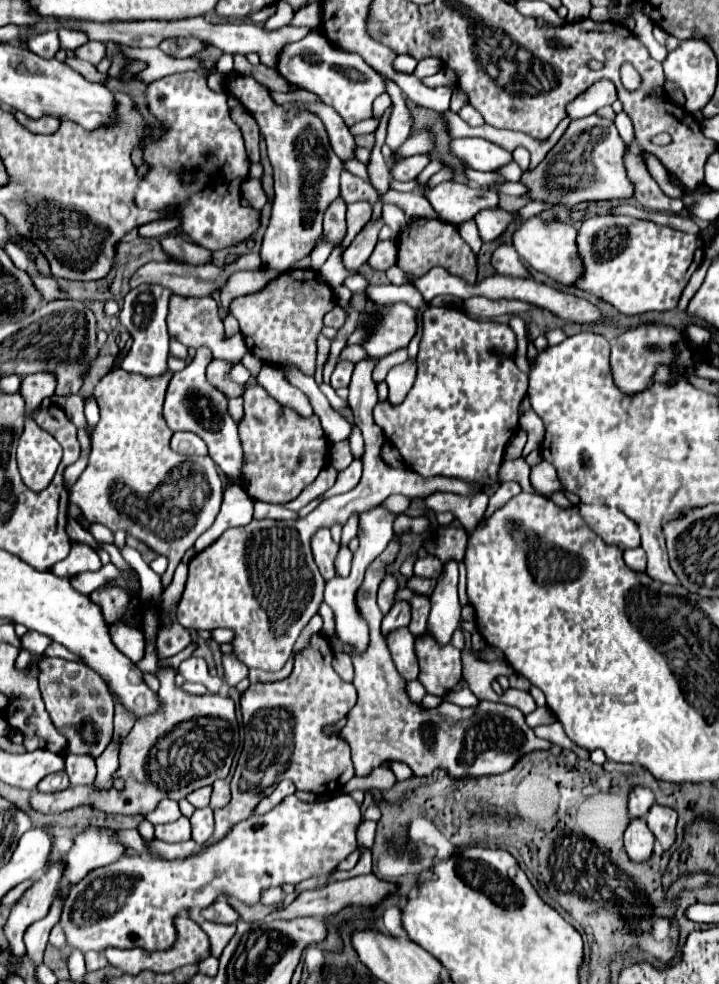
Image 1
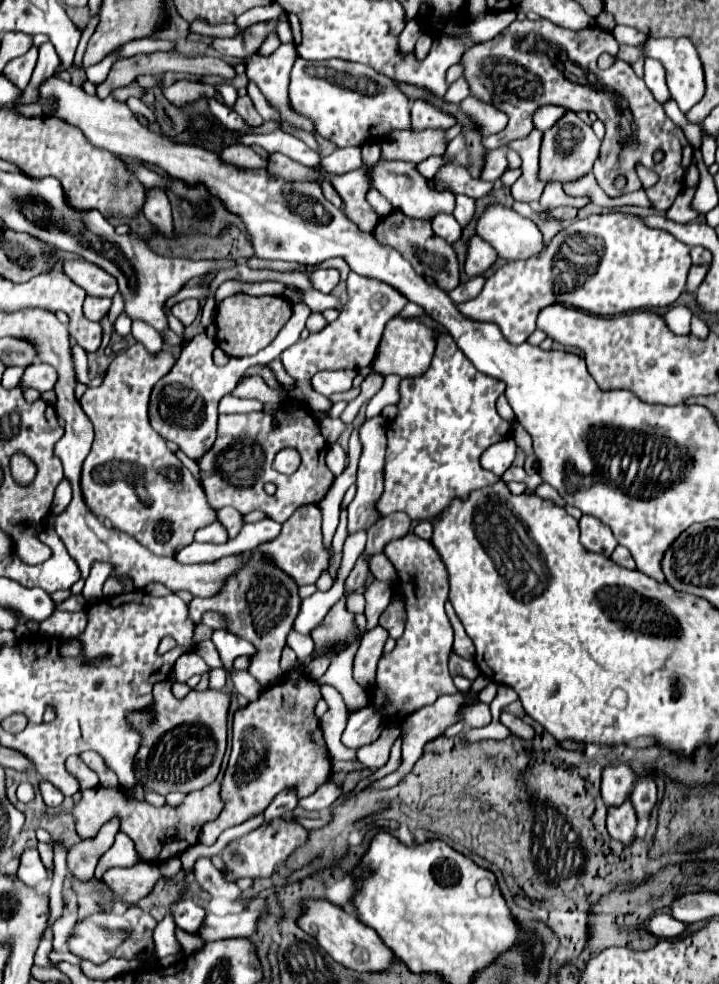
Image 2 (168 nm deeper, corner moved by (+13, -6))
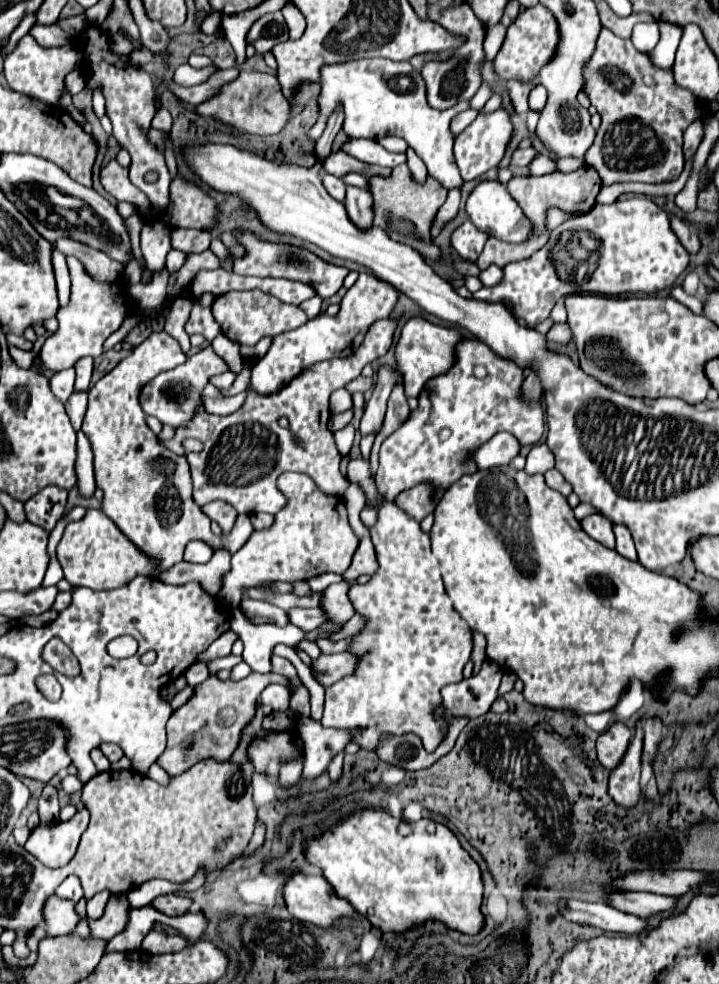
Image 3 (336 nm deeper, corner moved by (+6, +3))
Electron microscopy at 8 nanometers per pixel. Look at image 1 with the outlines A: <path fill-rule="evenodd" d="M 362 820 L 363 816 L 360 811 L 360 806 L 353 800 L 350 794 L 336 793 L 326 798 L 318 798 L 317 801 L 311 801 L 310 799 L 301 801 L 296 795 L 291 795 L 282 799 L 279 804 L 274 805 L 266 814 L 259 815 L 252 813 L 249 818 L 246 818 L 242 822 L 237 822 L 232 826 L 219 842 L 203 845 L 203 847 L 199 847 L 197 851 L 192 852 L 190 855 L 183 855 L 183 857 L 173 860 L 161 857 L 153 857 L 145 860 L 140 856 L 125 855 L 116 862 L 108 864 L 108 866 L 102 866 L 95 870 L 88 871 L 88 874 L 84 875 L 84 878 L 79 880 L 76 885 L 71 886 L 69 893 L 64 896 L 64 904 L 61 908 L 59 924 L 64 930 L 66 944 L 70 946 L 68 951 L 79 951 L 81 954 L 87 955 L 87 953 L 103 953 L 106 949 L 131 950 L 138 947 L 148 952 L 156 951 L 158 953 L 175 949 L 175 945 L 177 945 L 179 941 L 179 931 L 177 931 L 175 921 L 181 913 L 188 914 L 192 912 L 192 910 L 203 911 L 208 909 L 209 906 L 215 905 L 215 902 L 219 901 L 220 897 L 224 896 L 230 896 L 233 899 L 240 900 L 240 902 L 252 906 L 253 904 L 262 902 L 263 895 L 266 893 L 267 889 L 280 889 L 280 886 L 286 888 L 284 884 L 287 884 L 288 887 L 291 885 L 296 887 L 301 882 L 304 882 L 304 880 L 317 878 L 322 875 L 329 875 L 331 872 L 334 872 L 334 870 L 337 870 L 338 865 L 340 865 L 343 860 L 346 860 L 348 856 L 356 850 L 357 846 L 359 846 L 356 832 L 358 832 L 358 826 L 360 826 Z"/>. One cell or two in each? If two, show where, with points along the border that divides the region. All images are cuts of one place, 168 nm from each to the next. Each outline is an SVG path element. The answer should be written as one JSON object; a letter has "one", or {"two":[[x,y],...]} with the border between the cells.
{"A":"one"}

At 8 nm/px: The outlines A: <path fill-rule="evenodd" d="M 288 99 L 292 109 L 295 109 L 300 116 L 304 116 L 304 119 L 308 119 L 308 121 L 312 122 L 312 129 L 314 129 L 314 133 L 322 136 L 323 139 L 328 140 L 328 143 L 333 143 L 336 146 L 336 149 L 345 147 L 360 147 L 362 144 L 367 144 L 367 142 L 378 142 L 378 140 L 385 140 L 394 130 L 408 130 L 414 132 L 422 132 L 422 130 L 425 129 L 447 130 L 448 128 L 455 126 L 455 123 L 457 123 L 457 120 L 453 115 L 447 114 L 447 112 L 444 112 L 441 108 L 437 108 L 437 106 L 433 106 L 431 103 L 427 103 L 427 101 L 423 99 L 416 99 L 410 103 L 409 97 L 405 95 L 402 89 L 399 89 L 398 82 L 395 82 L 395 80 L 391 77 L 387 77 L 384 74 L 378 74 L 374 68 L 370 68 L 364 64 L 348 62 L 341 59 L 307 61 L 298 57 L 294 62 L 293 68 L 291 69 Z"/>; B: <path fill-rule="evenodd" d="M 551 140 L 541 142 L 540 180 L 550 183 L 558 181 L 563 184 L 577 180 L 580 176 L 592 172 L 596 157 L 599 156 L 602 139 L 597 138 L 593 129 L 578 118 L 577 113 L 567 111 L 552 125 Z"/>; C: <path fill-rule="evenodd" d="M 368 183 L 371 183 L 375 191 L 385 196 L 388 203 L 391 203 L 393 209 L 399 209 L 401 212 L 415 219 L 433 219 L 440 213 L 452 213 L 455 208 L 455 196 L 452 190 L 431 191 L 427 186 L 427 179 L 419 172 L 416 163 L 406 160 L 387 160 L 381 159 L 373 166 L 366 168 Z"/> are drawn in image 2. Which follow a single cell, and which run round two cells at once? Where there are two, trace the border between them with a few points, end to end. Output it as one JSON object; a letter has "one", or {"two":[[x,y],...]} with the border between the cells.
{"A":{"two":[[410,103],[409,115],[412,130]]},"B":"one","C":"one"}

